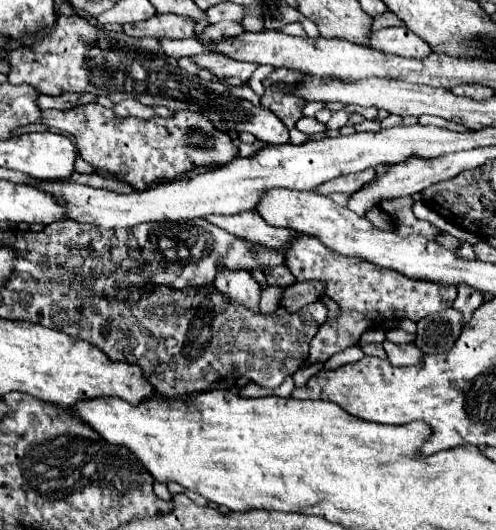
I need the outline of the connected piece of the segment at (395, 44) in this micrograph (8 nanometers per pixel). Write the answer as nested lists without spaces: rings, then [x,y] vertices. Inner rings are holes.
[[[405,25],[371,31],[369,47],[385,53],[395,53],[401,57],[415,57],[415,59],[427,57],[431,53],[431,47],[413,31],[405,29]]]

